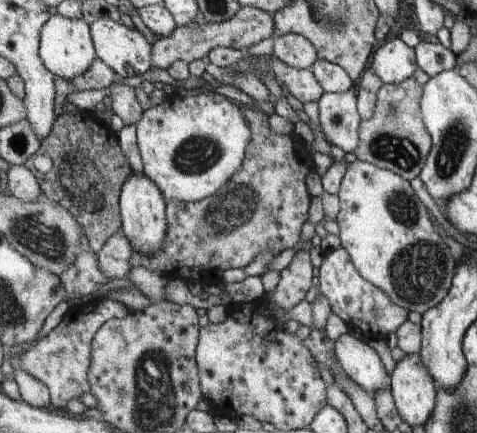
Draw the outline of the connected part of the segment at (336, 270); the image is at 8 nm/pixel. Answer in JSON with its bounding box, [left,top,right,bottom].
[316,246,409,335]

